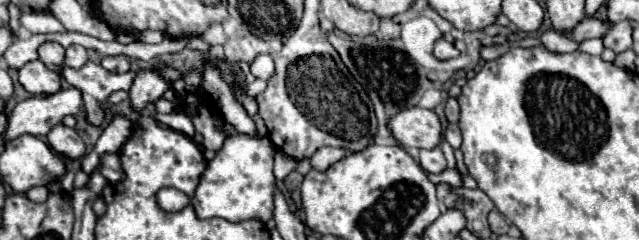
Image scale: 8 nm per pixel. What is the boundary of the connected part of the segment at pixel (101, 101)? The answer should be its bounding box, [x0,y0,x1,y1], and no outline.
[60,62,136,126]

